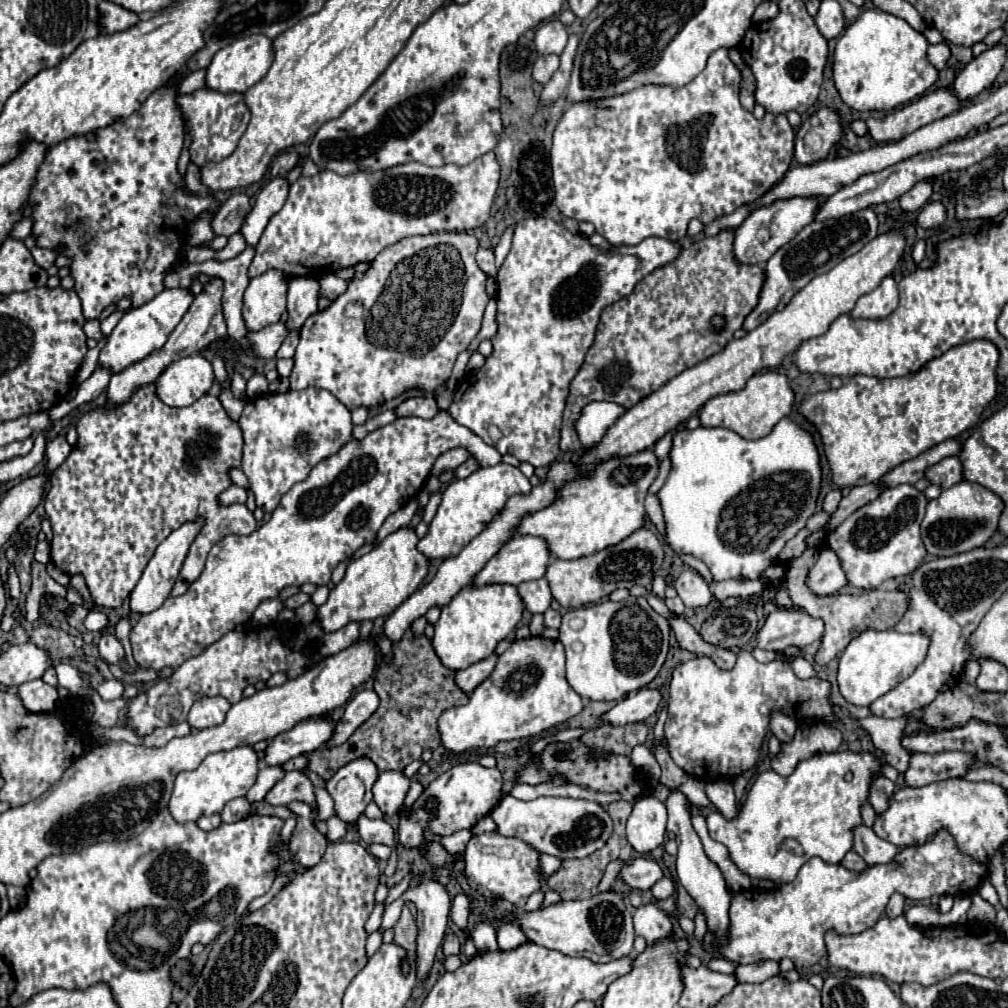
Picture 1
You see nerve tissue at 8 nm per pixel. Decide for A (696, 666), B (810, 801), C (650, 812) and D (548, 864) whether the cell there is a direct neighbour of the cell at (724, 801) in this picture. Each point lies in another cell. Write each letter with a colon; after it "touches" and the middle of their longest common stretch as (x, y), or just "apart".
A: touches (718, 779)
B: touches (725, 816)
C: apart
D: apart

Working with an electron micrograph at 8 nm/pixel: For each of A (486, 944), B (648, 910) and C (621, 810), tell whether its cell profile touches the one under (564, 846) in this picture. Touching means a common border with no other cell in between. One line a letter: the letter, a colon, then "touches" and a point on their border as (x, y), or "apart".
A: apart
B: apart
C: touches (605, 842)

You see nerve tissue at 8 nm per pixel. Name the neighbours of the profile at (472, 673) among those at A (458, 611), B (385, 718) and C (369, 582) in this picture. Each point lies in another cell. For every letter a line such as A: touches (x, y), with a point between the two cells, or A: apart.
A: touches (475, 662)
B: touches (457, 685)
C: apart

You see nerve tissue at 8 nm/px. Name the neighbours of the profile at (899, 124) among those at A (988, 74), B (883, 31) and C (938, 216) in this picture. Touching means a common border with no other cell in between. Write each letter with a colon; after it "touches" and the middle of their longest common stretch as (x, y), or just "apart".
A: touches (956, 96)
B: touches (911, 100)
C: apart

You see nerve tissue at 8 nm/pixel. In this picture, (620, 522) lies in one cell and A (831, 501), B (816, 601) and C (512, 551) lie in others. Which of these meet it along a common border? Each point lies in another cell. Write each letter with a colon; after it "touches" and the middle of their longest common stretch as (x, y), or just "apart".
A: apart
B: apart
C: touches (541, 537)

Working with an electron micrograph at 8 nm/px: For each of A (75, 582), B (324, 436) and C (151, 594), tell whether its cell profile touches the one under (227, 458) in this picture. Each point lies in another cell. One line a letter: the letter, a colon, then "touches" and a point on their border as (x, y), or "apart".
A: touches (86, 584)
B: touches (242, 443)
C: touches (161, 543)

